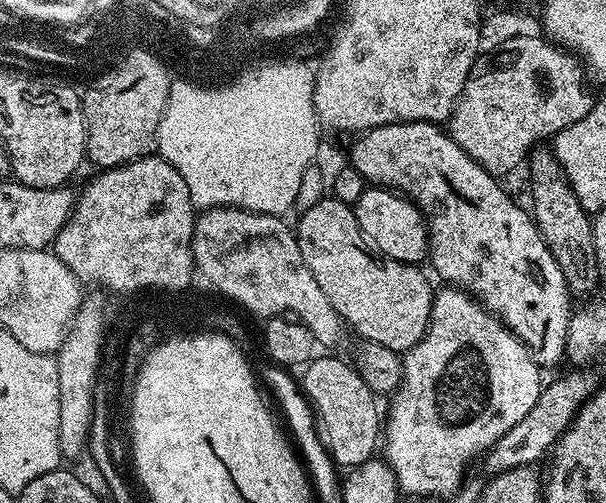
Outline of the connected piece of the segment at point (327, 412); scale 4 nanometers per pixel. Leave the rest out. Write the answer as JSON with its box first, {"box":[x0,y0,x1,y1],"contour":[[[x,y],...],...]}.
{"box":[302,358,381,469],"contour":[[[312,358],[302,372],[302,393],[311,404],[321,445],[336,465],[350,469],[372,458],[376,454],[375,446],[378,443],[380,446],[381,411],[379,415],[379,407],[375,404],[377,396],[351,363],[343,359],[319,358]]]}

